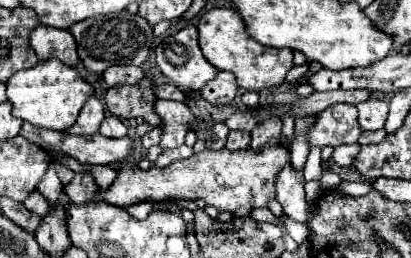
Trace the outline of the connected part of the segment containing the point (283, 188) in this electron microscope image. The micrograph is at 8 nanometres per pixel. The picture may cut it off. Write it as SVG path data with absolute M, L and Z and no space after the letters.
M286 164L276 180L276 200L282 204L284 214L296 222L306 222L310 212L306 204L304 192L304 176L302 170L296 172L290 164Z

